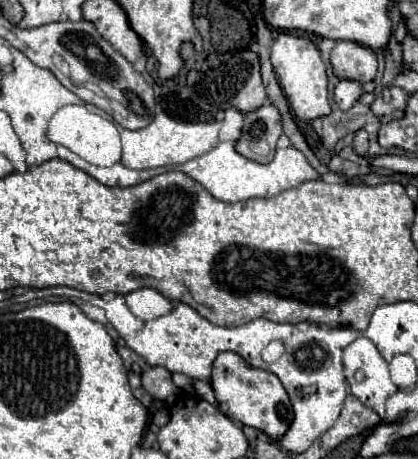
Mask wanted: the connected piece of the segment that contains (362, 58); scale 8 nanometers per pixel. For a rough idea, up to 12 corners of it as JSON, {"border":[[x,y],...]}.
{"border":[[336,42],[334,74],[364,84],[378,68],[376,54],[358,42]]}

